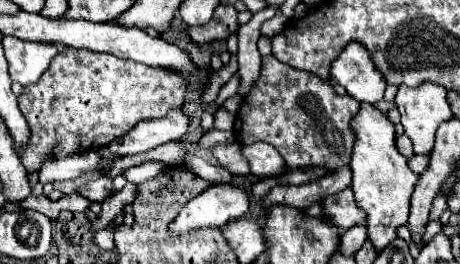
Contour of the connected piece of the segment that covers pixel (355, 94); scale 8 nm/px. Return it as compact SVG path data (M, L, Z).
M351 42L333 62L331 78L341 84L357 102L375 104L383 98L385 92L383 74L377 72L369 52L357 42Z

